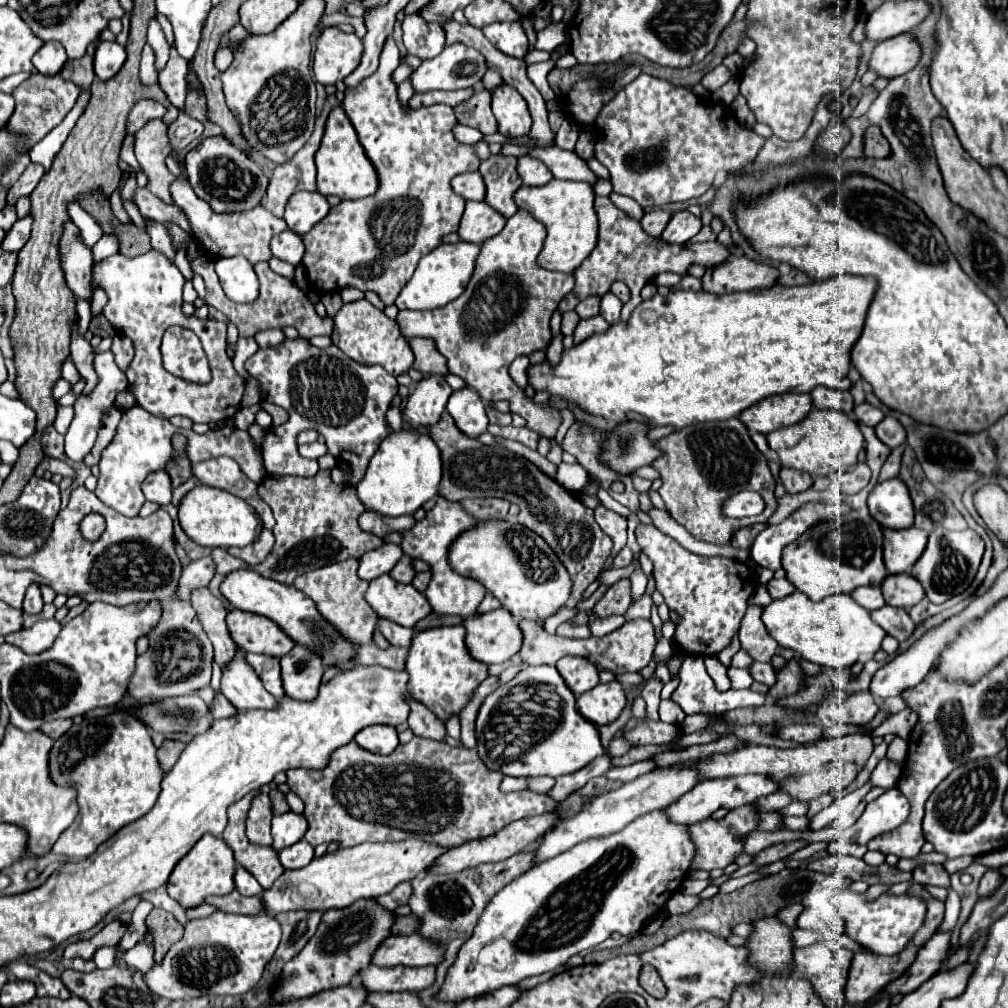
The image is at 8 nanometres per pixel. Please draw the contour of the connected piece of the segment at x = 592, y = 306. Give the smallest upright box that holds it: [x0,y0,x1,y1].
[576,297,600,319]

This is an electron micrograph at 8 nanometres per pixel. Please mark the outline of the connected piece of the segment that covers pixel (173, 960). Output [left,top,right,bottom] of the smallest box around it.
[142,911,280,1001]

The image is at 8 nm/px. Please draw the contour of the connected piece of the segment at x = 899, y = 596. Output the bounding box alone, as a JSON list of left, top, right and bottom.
[882,573,924,611]

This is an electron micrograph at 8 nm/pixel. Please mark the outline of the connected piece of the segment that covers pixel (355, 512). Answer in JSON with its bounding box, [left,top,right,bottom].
[212,469,384,585]

